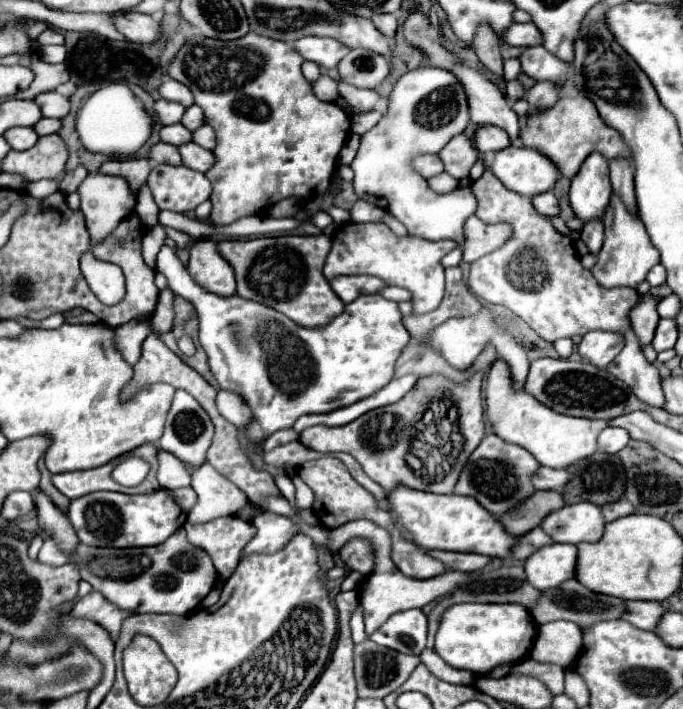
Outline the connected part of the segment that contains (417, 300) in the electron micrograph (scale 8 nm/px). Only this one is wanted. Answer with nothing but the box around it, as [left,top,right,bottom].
[325,223,457,315]

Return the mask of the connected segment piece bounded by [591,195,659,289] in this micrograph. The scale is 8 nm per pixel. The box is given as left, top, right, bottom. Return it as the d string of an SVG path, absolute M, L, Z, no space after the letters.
M617 195L611 197L611 207L607 209L603 223L605 223L605 241L603 241L603 249L597 255L597 263L591 269L593 277L597 279L597 283L605 289L609 287L631 287L637 289L639 283L645 281L647 271L657 265L659 255L657 249L653 247L641 219L633 219L633 215L629 215L629 211L625 211L625 205L621 203L621 199Z

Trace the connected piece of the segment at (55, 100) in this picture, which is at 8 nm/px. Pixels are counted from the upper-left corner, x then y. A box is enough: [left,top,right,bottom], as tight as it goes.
[33,91,69,119]

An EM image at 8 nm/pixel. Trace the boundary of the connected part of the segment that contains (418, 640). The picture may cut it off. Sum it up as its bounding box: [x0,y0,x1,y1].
[369,609,427,655]

